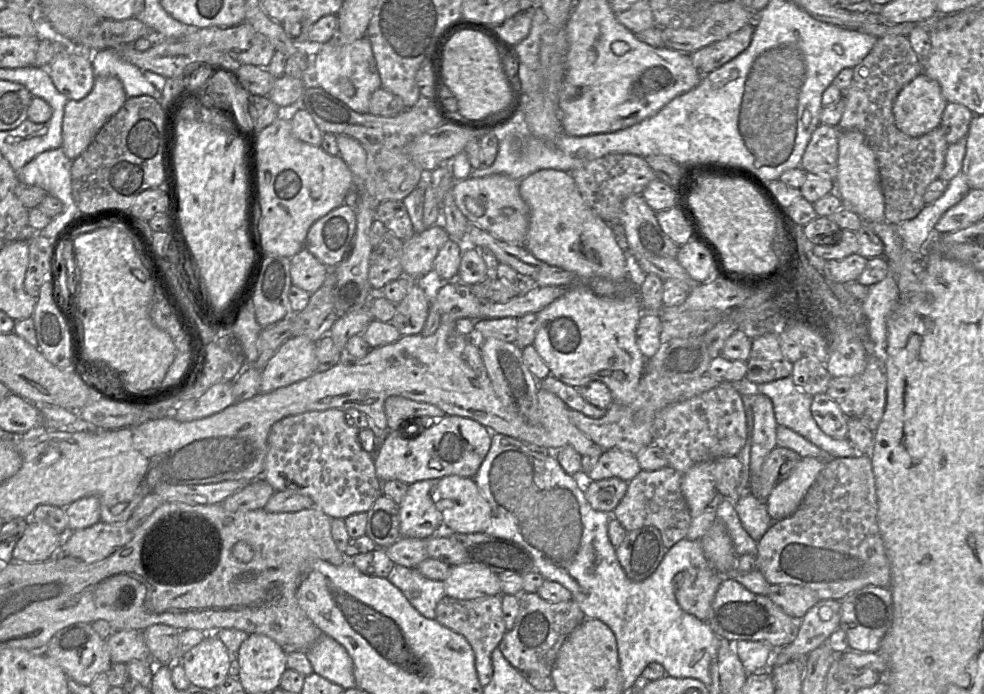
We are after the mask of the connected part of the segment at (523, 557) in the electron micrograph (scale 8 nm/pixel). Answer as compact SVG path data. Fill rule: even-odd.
M484 532L449 534L464 548L469 561L486 566L496 575L514 573L523 576L536 571L532 555L513 540L490 536Z

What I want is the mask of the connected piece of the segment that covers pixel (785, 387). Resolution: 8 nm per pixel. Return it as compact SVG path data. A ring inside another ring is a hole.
M791 376L751 387L754 393L763 394L771 399L775 419L779 426L785 426L798 433L817 447L826 451L832 458L848 458L859 454L847 438L836 439L830 437L818 427L811 413L813 396L799 389L793 382Z

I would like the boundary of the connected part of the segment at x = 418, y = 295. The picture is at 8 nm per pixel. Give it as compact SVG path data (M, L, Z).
M413 283L406 297L396 305L392 324L401 336L419 335L425 325L430 301L425 291Z

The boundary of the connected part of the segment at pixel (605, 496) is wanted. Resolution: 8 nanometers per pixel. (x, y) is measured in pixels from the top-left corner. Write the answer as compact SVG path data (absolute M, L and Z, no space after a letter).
M612 477L598 481L590 481L587 479L582 482L584 494L596 511L612 513L616 506L625 496L628 482Z

